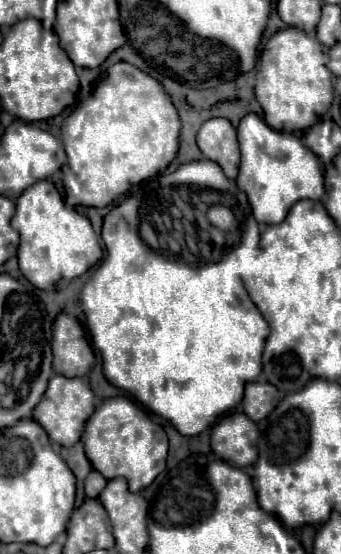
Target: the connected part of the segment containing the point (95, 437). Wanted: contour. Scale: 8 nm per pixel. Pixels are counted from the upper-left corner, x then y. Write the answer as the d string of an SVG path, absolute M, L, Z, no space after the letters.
M125 396L107 398L91 414L81 436L81 442L93 468L101 472L107 480L117 476L127 478L131 492L147 488L157 478L157 474L163 472L169 448L165 430L159 424L155 424L133 400Z

